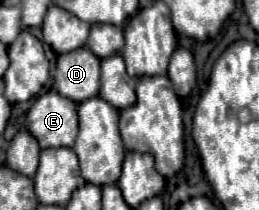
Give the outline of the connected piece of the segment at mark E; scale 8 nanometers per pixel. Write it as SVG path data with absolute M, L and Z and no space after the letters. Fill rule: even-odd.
M48 91L30 107L26 125L42 149L72 147L78 135L76 103L58 95L58 91Z

